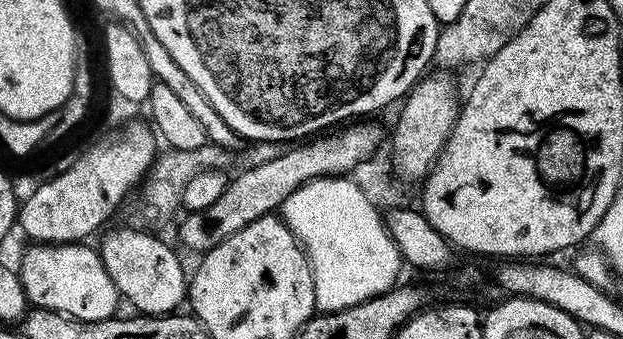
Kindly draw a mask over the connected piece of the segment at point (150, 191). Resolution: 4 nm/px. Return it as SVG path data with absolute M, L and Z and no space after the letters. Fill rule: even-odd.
M205 143L196 150L179 150L166 149L162 151L154 164L149 169L148 175L142 181L138 194L139 200L132 209L125 206L120 209L119 218L121 216L122 225L131 229L139 229L141 231L160 231L161 227L167 225L173 218L175 212L182 207L183 192L187 188L187 184L199 173L206 172L208 169L217 171L228 171L235 160L234 153L227 148L218 146L218 144Z

